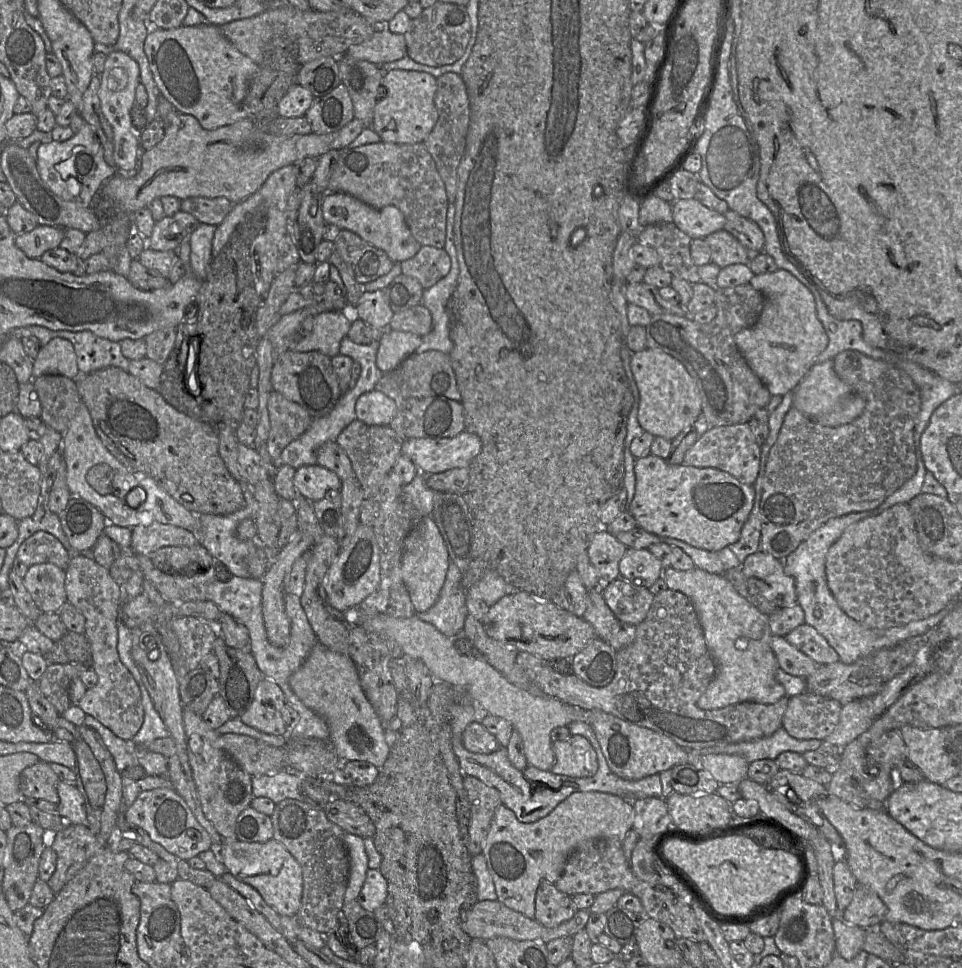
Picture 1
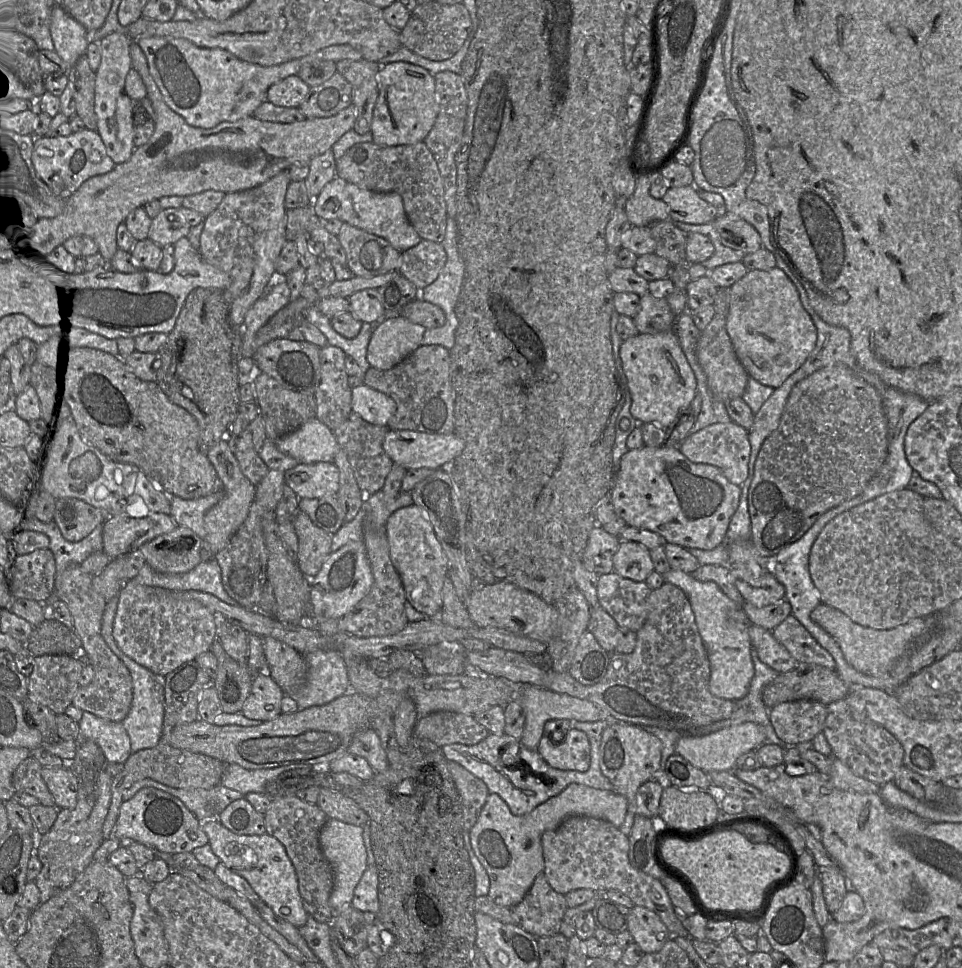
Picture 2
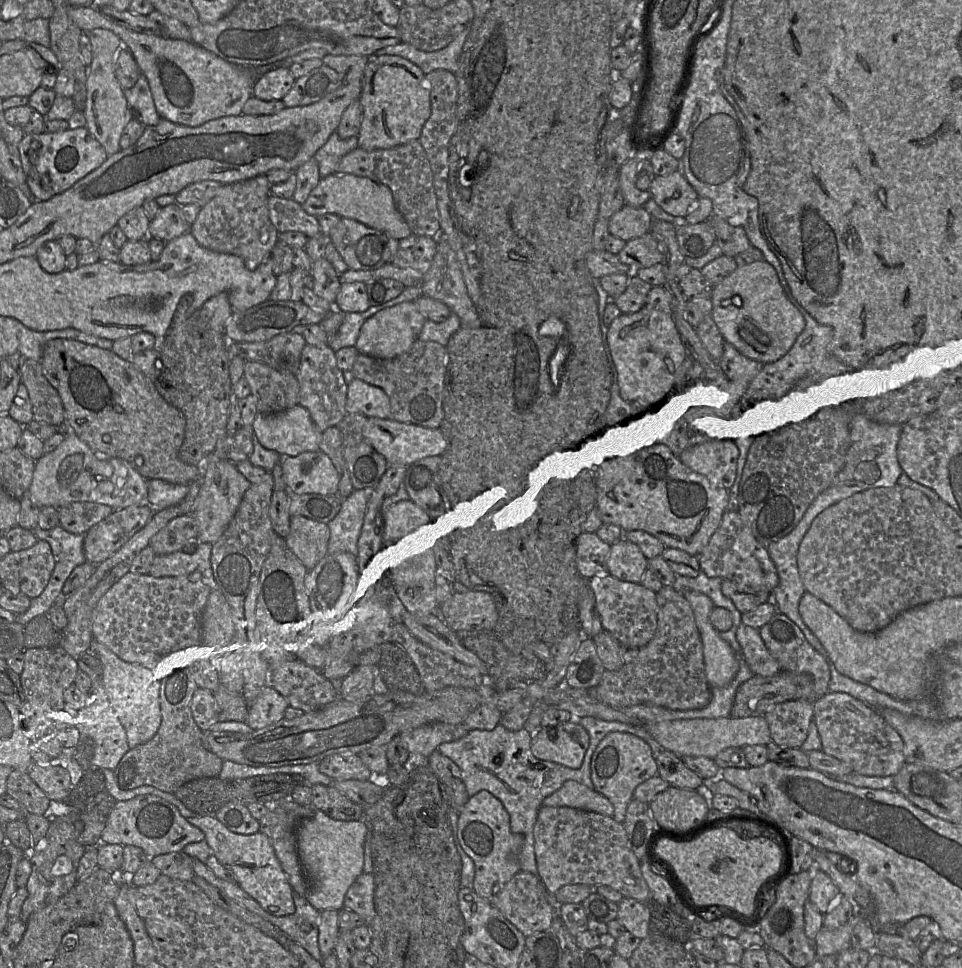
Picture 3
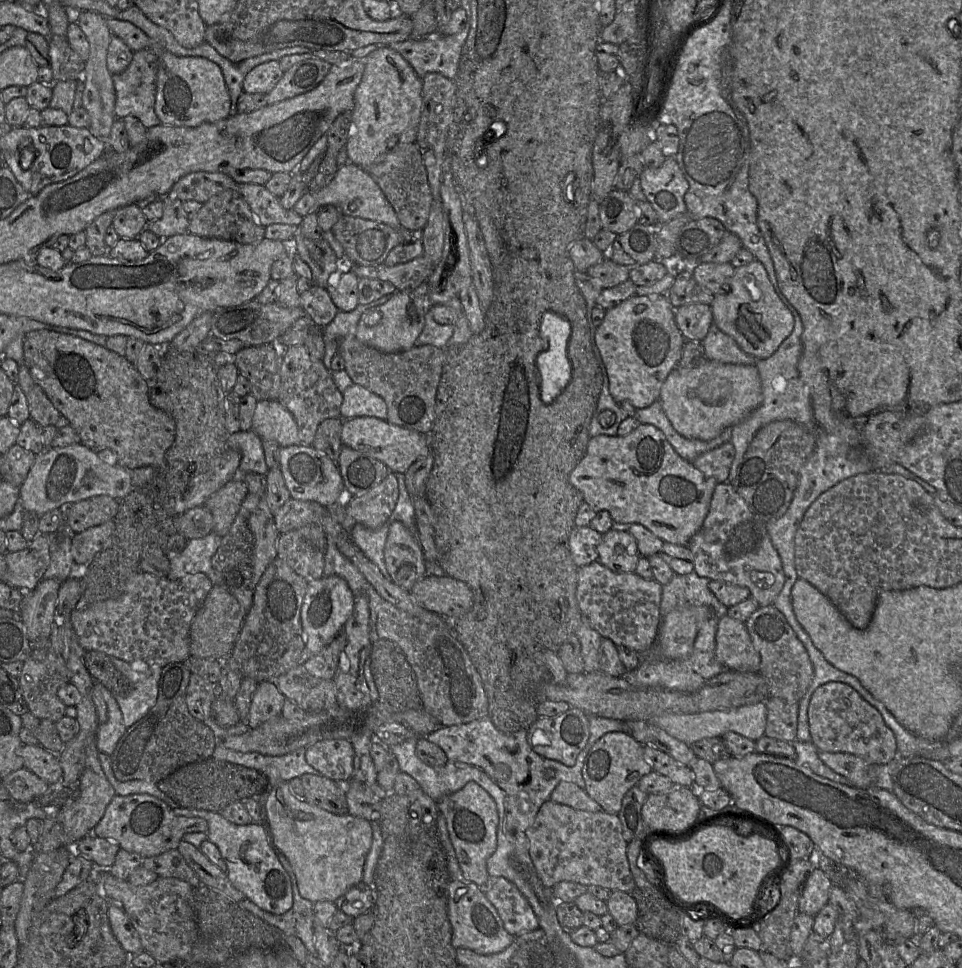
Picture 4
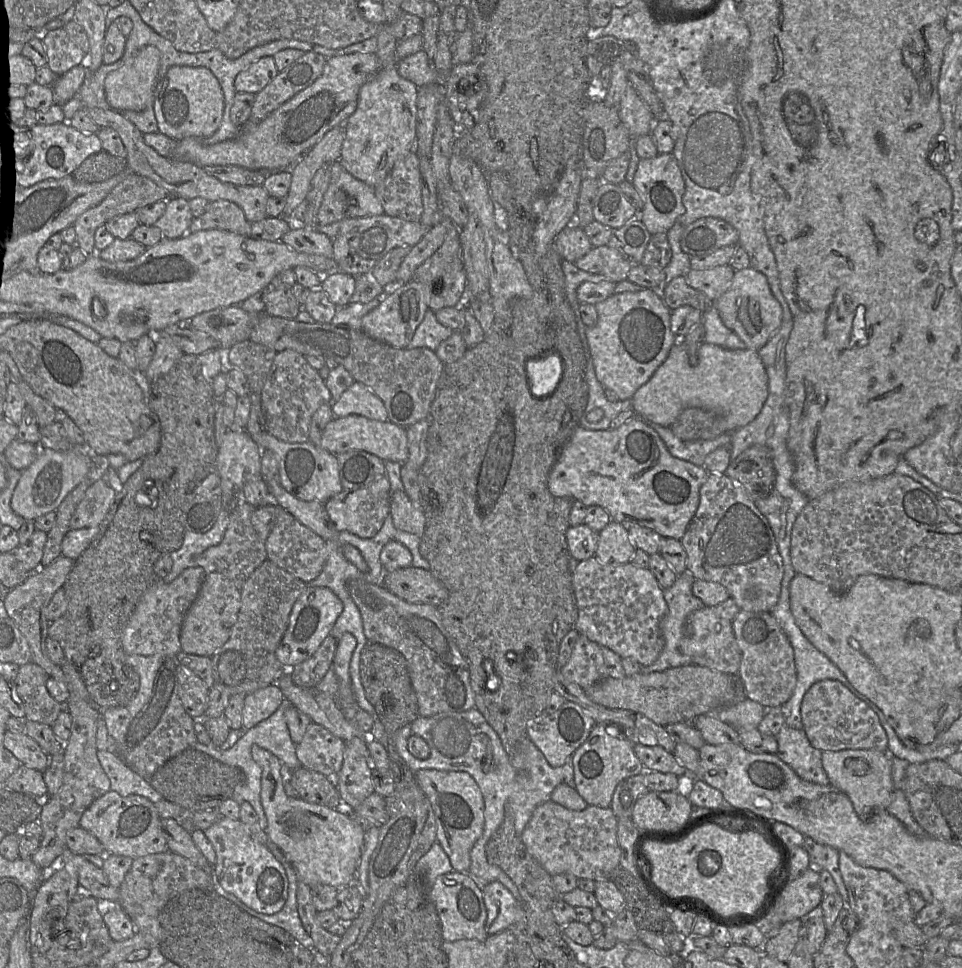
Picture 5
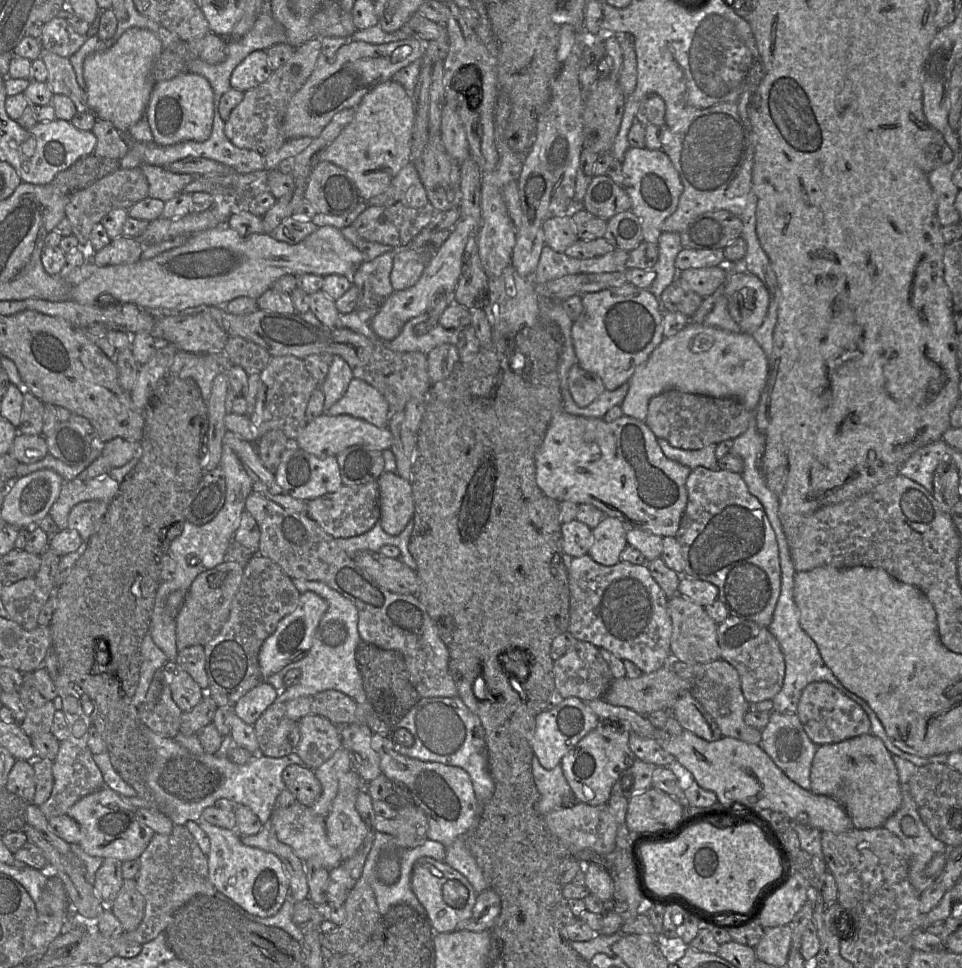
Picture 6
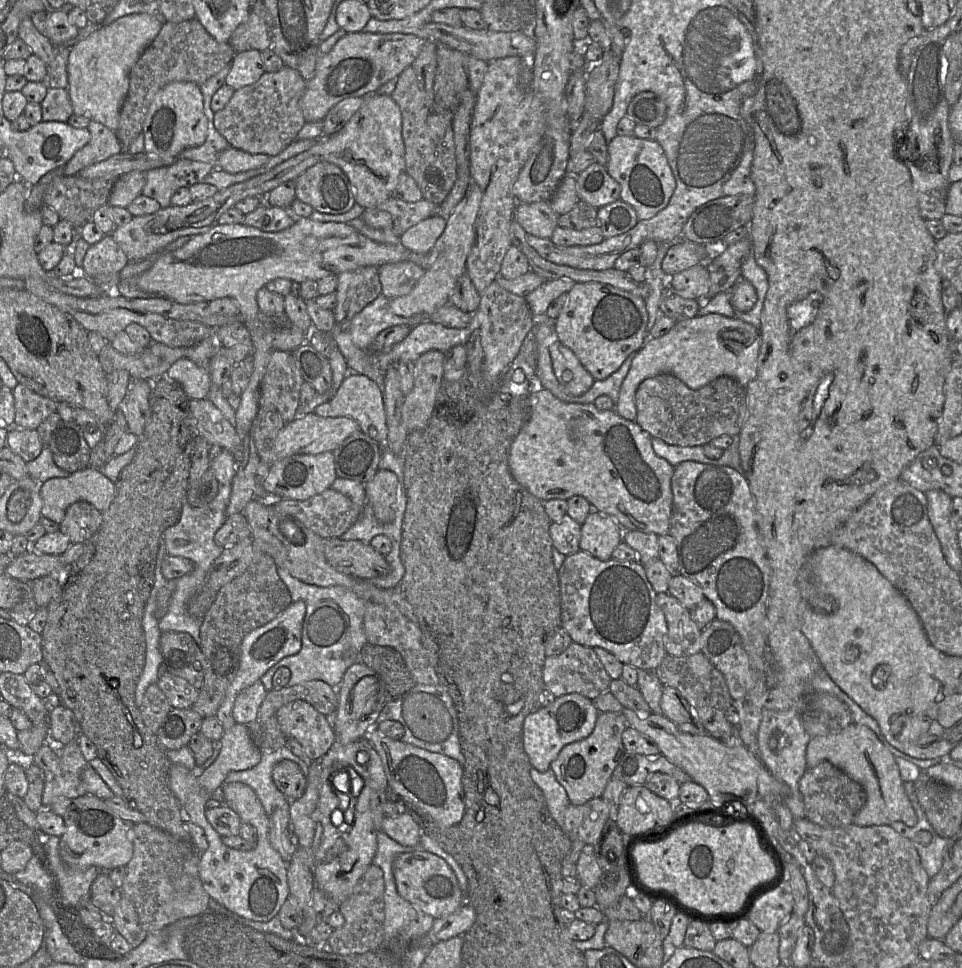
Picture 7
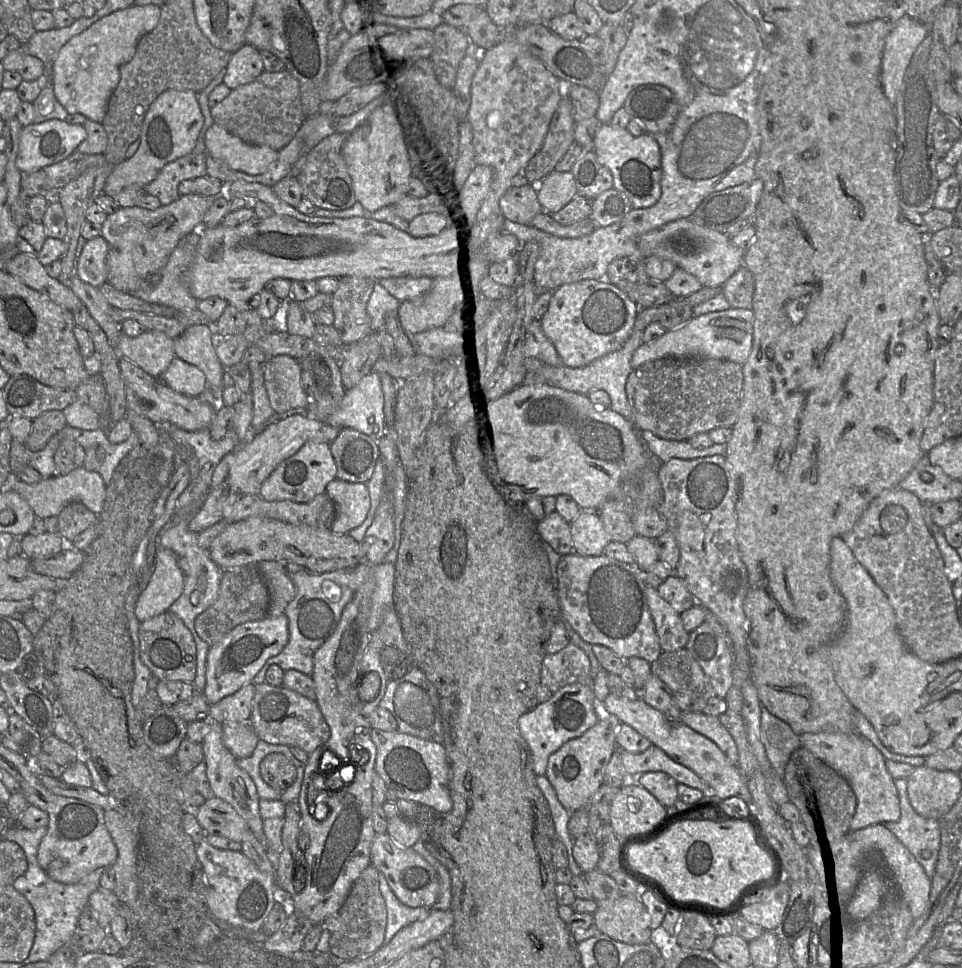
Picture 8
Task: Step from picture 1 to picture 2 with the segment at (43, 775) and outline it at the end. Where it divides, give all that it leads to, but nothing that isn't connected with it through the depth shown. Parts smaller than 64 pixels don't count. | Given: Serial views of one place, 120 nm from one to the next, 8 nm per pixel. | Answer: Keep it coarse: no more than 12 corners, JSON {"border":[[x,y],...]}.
{"border":[[26,758],[14,771],[16,792],[54,806],[37,759]]}

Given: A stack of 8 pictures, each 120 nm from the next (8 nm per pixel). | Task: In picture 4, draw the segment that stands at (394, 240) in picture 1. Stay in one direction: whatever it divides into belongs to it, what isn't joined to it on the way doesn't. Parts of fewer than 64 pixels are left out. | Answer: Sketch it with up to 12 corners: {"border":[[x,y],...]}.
{"border":[[342,164],[293,209],[305,217],[330,204],[342,215],[401,227],[366,170]]}

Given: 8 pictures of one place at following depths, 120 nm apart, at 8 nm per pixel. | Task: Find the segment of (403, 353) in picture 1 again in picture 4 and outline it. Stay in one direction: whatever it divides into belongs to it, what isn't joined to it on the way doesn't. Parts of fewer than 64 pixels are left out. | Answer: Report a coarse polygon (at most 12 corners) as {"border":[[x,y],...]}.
{"border":[[396,291],[364,312],[356,338],[381,352],[414,347],[430,303]]}

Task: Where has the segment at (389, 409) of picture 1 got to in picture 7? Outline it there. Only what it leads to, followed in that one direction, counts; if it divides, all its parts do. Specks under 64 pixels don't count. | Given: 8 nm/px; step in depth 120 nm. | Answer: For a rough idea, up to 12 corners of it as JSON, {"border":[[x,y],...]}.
{"border":[[350,372],[321,417],[347,417],[382,446],[388,440],[378,385]]}

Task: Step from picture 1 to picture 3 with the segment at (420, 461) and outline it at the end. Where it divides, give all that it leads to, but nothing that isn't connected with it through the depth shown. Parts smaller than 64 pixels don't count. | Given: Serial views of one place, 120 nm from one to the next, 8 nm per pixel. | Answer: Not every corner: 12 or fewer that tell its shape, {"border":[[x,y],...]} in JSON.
{"border":[[368,418],[363,436],[390,466],[441,456],[439,429]]}

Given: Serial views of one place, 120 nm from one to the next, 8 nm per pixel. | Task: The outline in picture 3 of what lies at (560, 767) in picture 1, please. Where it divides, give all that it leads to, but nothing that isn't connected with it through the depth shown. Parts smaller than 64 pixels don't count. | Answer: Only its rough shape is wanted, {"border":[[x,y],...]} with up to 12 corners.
{"border":[[572,719],[541,727],[531,750],[541,760],[578,769],[589,742]]}

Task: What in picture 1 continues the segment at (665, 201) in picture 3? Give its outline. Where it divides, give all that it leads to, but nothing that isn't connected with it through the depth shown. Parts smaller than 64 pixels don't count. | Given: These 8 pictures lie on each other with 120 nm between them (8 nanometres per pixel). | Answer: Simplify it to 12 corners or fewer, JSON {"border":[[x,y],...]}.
{"border":[[695,198],[672,203],[673,223],[692,239],[724,229],[725,215]]}

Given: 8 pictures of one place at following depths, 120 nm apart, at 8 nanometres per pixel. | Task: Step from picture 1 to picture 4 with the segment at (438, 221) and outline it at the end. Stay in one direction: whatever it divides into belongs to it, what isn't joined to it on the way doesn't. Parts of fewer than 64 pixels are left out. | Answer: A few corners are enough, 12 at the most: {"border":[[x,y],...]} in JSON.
{"border":[[417,143],[364,168],[403,228],[420,233],[434,201]]}

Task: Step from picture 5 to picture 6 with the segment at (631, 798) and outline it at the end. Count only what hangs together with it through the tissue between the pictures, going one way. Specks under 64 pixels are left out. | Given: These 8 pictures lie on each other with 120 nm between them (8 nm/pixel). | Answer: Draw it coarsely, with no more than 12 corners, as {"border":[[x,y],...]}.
{"border":[[636,759],[611,795],[629,799],[652,788],[656,765]]}

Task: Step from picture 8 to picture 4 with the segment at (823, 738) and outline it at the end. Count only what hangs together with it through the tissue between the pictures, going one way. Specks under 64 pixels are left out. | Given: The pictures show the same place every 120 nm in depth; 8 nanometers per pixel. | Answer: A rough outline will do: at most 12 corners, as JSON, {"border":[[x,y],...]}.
{"border":[[818,751],[819,759],[859,789],[873,785],[878,770],[849,753]]}

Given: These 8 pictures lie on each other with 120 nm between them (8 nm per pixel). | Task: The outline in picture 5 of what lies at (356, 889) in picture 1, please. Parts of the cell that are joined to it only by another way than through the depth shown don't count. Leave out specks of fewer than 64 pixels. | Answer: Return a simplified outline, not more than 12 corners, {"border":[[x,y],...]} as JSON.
{"border":[[257,745],[266,836],[309,887],[353,884],[366,827],[287,796]]}

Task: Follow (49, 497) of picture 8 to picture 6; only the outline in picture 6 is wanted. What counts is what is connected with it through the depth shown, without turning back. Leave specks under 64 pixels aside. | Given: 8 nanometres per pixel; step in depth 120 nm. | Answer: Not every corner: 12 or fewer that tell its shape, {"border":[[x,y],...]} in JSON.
{"border":[[109,475],[65,481],[49,516],[58,530],[78,503],[110,504],[119,484]]}

